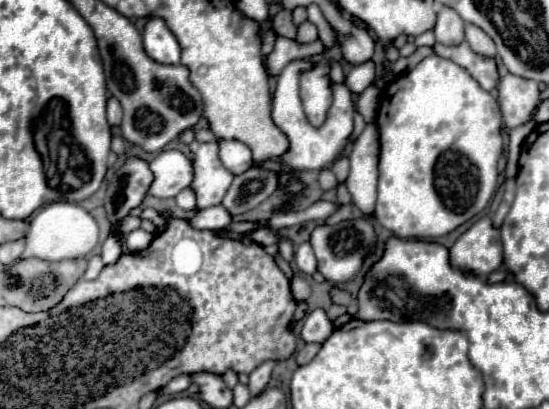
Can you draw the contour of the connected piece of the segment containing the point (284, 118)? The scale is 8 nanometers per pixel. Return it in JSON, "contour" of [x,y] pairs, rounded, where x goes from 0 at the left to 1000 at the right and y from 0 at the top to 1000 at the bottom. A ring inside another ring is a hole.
{"contour":[[[539,144],[528,149],[510,188],[506,188],[506,213],[495,242],[495,296],[499,306],[525,335],[528,345],[528,364],[521,374],[510,379],[510,394],[528,408],[528,413],[590,413],[594,403],[601,403],[605,394],[616,389],[616,379],[623,374],[623,364],[634,350],[634,330],[641,325],[641,286],[645,286],[645,252],[638,237],[638,218],[627,203],[605,203],[605,232],[608,247],[594,276],[594,296],[587,311],[572,311],[565,306],[554,262],[550,262],[550,242],[546,242],[546,183],[554,174],[568,169],[568,149],[561,144]]]}

